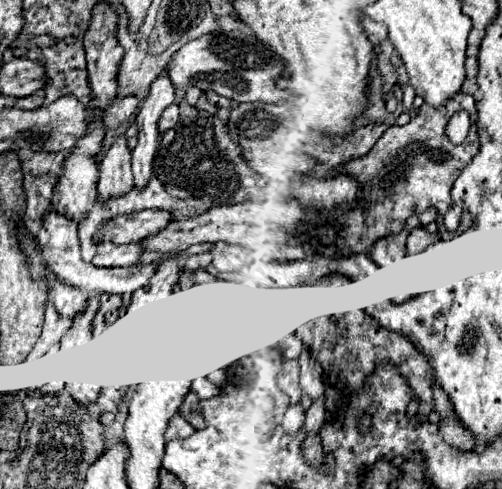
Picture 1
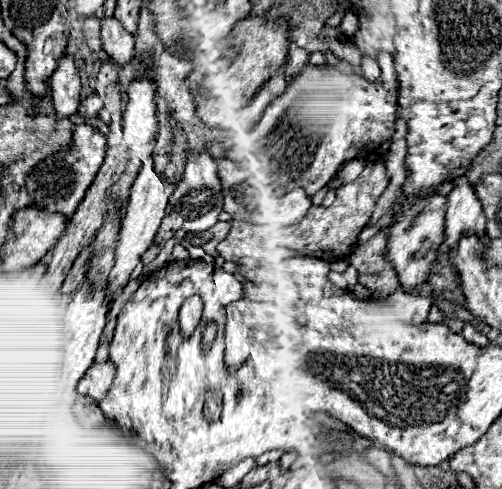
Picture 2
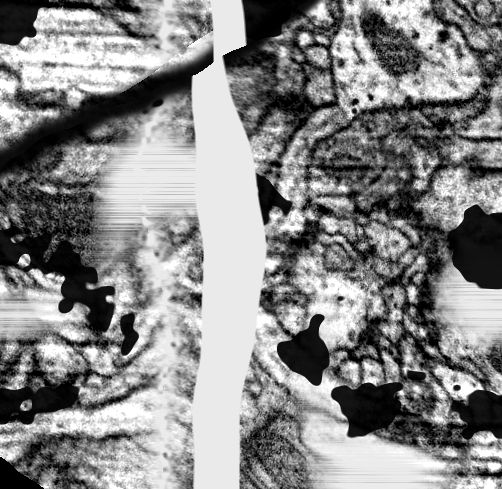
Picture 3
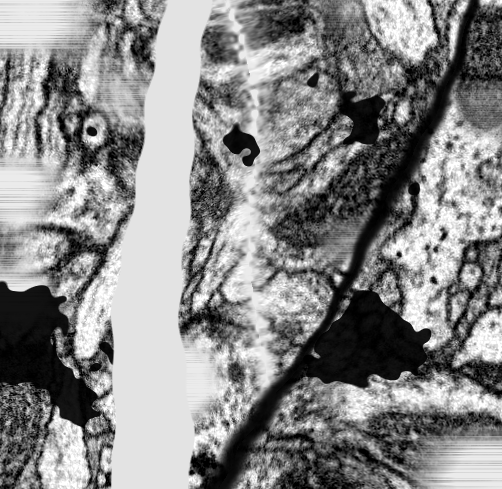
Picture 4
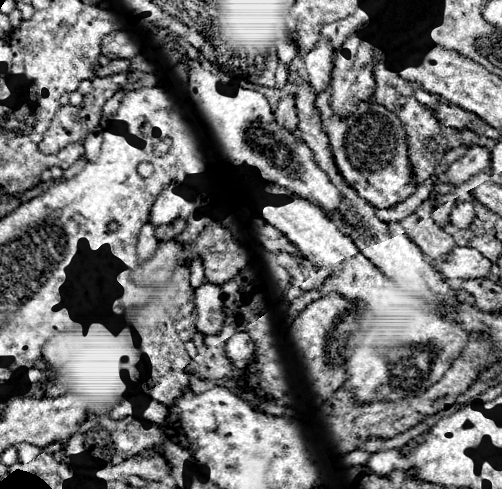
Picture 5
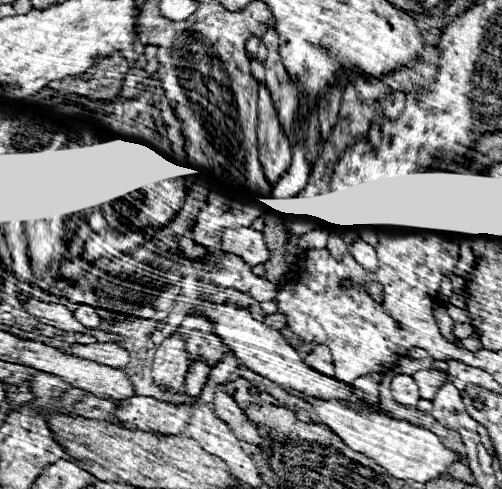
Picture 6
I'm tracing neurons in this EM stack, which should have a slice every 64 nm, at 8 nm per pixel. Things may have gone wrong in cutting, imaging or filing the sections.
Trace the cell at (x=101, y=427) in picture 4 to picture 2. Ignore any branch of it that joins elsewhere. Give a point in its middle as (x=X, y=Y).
(x=87, y=413)

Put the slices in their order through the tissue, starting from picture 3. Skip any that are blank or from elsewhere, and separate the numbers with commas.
3, 1, 6, 4, 2, 5

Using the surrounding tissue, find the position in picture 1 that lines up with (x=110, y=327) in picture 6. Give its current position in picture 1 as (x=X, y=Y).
(x=153, y=154)

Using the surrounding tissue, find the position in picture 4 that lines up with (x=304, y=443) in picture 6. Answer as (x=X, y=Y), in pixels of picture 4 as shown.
(x=29, y=391)

